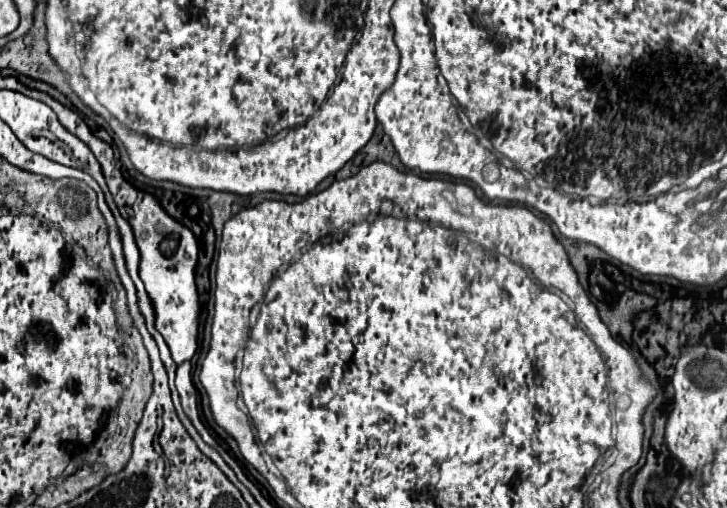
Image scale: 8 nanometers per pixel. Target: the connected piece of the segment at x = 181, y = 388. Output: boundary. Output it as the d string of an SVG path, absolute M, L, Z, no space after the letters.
M190 361L178 365L178 371L176 371L176 389L180 393L180 401L182 401L184 413L188 415L188 419L192 421L192 425L196 427L196 431L200 433L200 437L204 439L204 443L210 445L210 447L214 447L222 455L222 459L224 459L224 447L216 441L216 437L212 435L212 431L206 427L206 423L200 417L200 411L198 411L198 393L196 393L196 387L192 383Z

